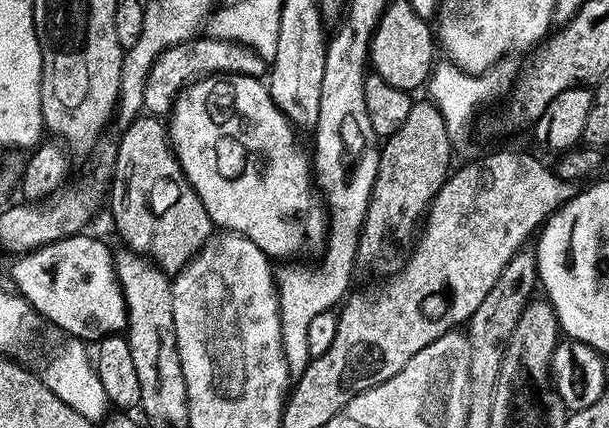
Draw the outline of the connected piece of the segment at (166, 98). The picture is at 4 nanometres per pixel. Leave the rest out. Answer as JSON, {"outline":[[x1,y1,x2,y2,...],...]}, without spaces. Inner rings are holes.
{"outline":[[217,36,209,37,199,37,189,44,173,46,169,50,164,51,155,60,149,74,147,74,147,80,144,84,143,104,147,115,169,115,173,111,179,94,191,82,196,82,211,76,241,76,243,74,262,76,267,73,267,63,263,62,262,57,254,50,251,50,249,46,243,46,241,42,223,40],[172,57,184,58,185,66,189,68,186,74,184,74,183,62,180,60,172,60]]}

